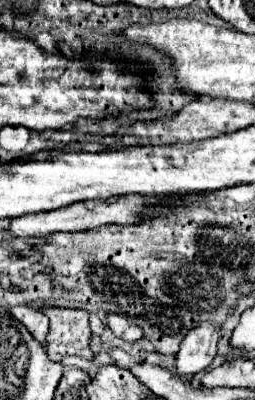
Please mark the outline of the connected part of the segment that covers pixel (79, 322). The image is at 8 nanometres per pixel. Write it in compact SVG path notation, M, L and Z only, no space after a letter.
M45 306L43 312L49 316L51 322L45 344L51 360L61 362L63 356L71 356L71 354L93 360L93 352L89 348L91 328L85 310Z

